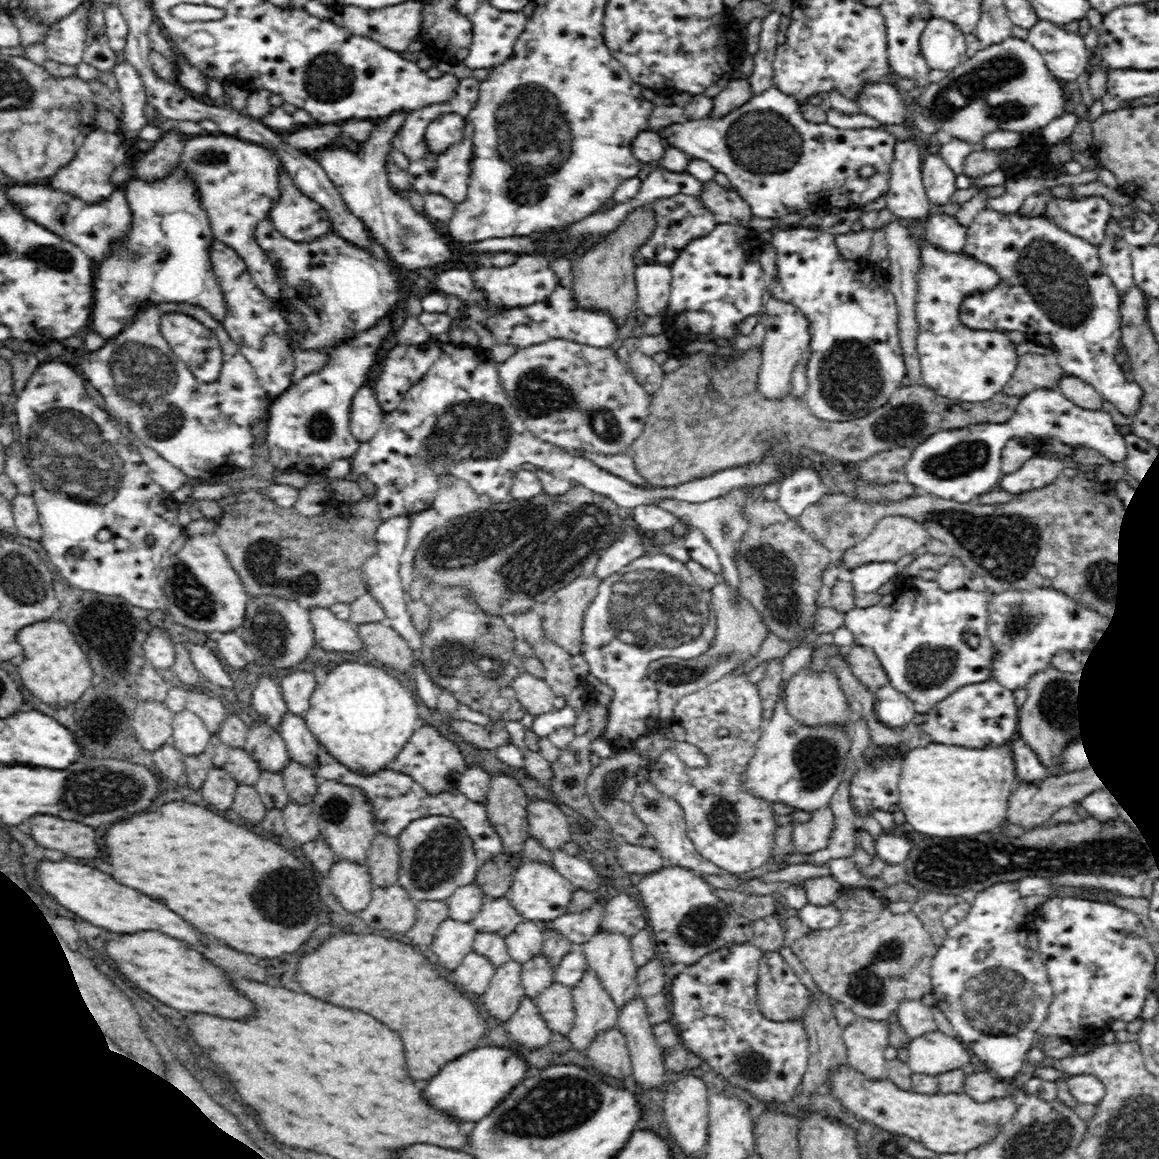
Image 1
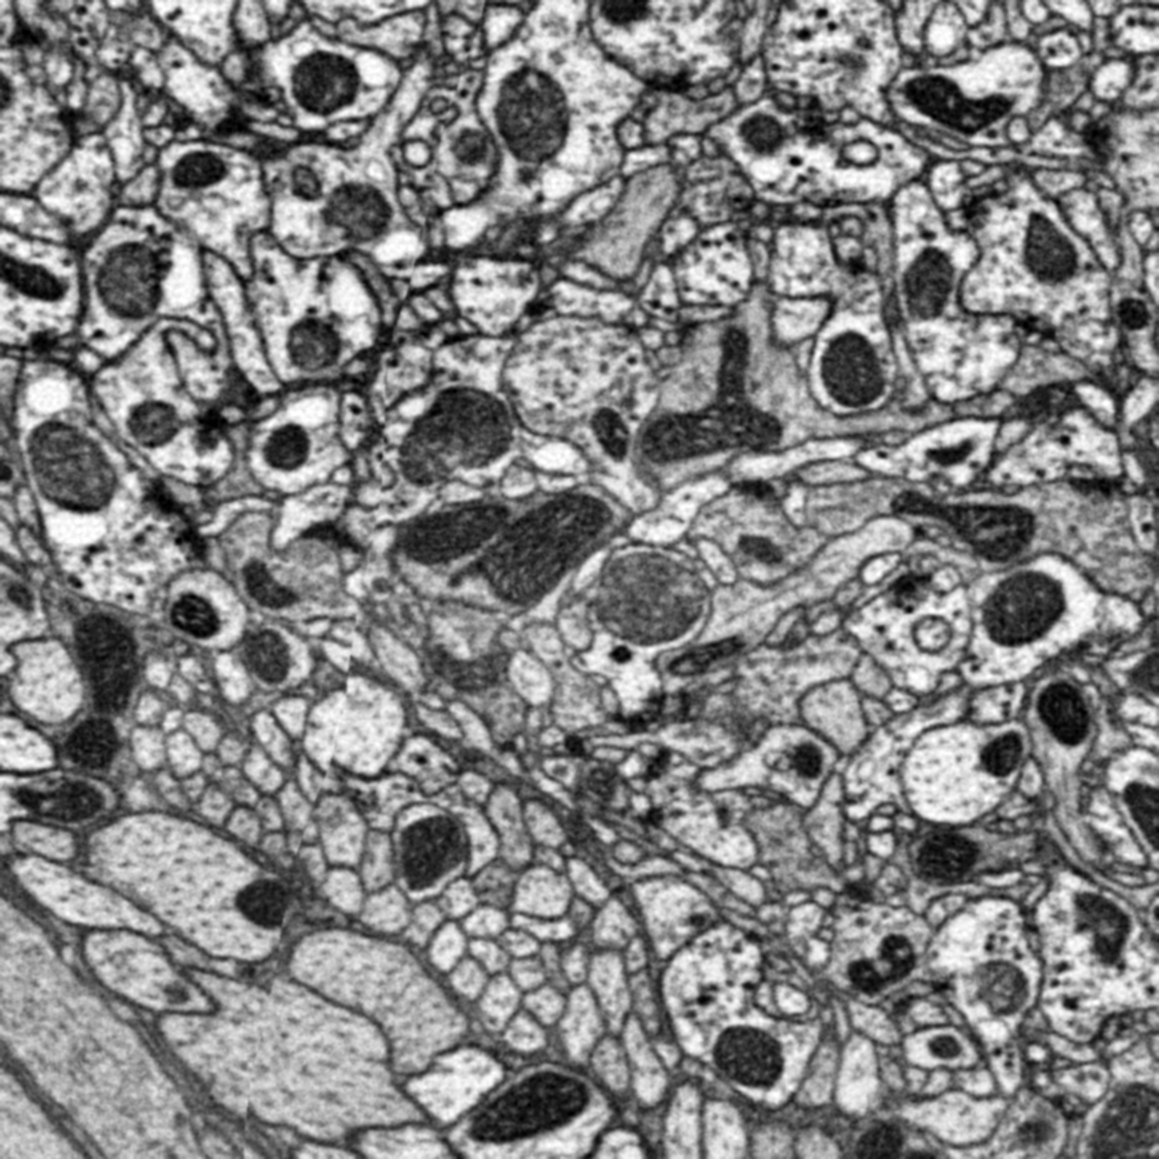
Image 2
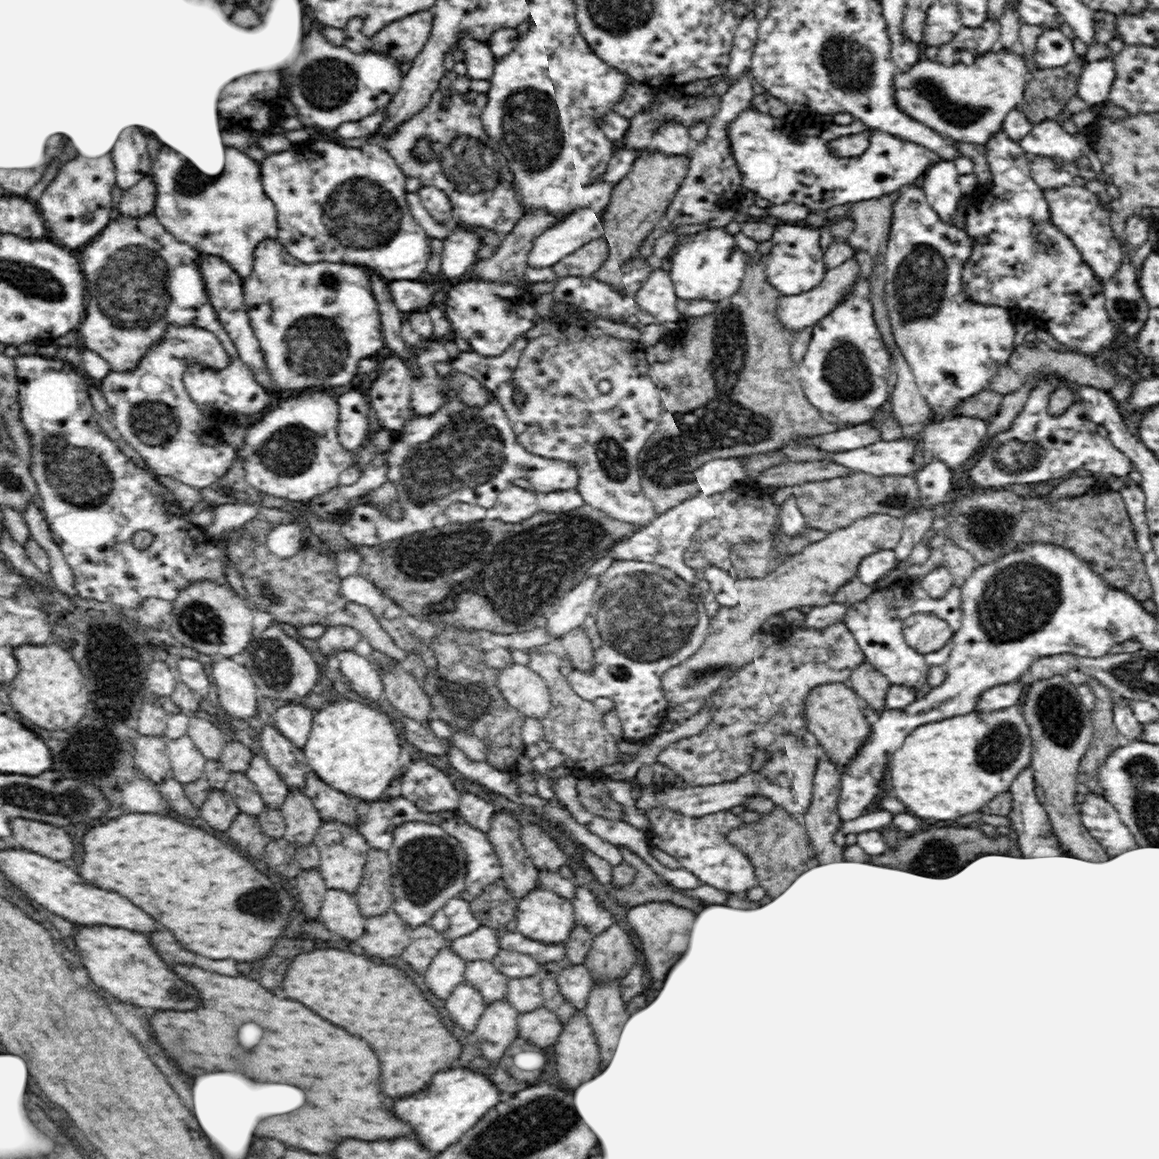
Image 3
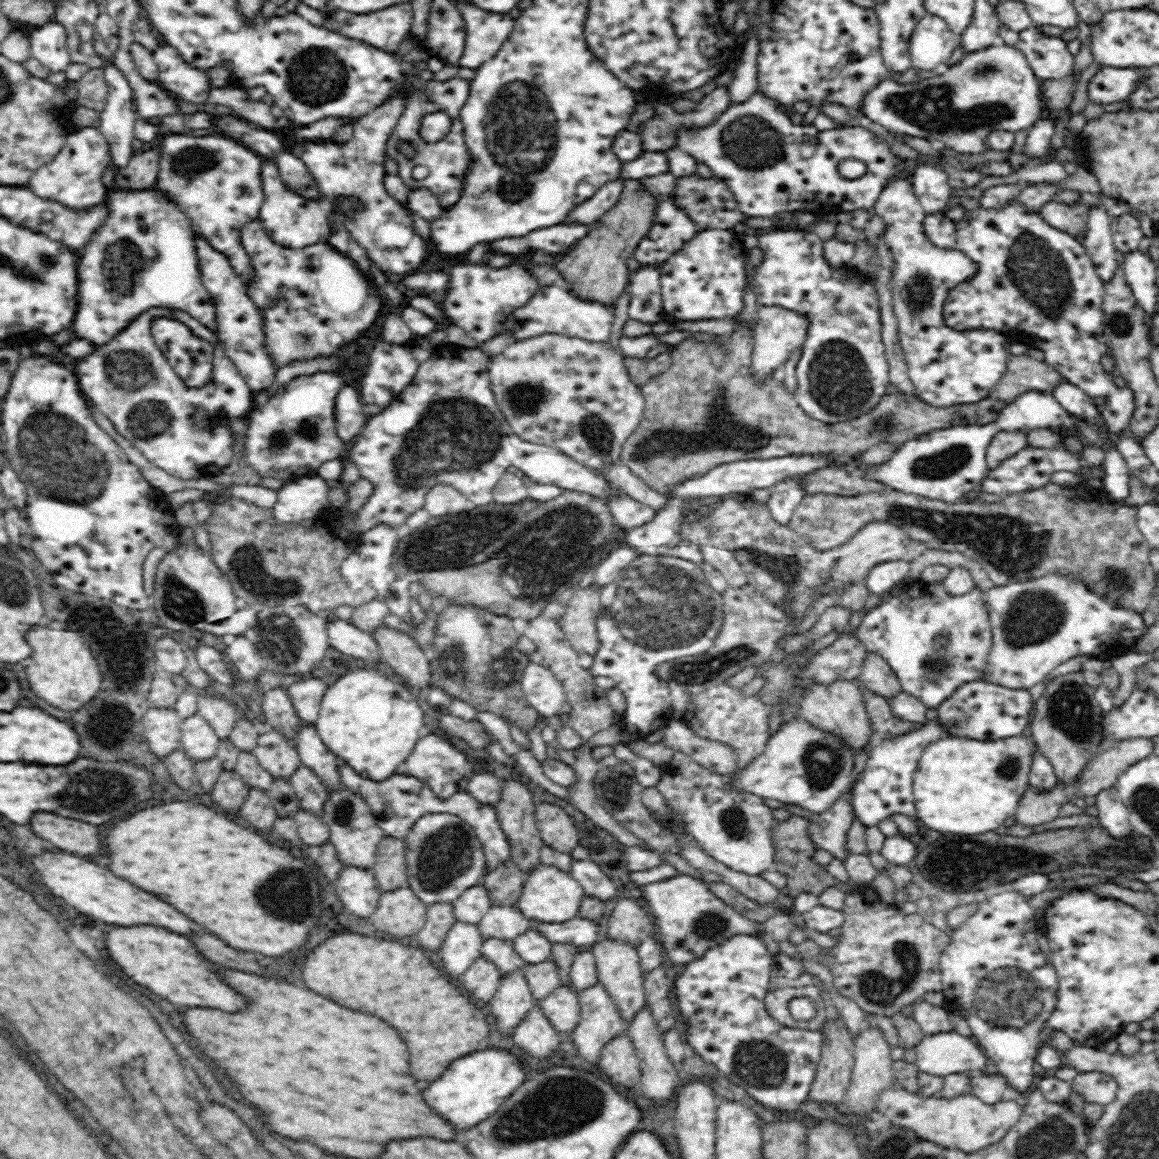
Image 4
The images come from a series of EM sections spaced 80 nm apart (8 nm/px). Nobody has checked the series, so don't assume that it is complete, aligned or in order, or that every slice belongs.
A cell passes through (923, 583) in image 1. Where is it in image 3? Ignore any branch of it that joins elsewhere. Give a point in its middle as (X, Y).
(877, 623)

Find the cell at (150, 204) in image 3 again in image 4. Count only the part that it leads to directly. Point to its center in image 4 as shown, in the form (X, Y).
(141, 174)

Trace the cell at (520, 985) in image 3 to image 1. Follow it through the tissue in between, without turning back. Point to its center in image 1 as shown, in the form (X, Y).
(538, 975)

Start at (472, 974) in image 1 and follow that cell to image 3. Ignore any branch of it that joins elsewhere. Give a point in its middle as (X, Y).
(465, 1006)

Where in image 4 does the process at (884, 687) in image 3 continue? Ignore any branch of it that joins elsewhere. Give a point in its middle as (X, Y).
(876, 675)

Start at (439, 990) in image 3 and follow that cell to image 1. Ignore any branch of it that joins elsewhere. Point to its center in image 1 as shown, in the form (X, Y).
(455, 939)

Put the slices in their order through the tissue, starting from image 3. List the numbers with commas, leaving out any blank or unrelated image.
3, 2, 4, 1

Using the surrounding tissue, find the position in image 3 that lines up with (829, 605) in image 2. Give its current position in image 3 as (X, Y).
(824, 602)

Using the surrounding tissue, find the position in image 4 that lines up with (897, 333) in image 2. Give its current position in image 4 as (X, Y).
(884, 342)

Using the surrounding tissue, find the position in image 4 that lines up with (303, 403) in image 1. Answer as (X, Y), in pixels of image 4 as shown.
(292, 404)

